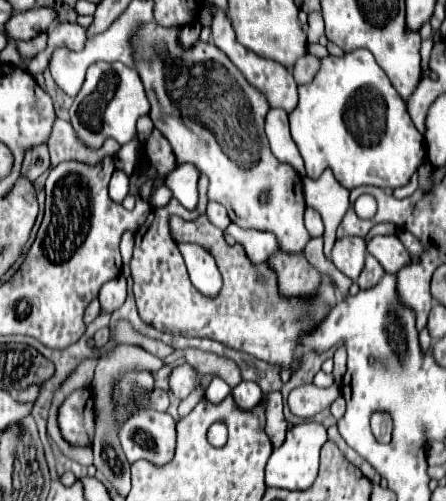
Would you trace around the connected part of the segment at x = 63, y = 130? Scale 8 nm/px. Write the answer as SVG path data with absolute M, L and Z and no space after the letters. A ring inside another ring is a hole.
M57 119L53 125L53 133L49 137L49 153L51 153L51 167L57 167L61 161L81 161L87 165L97 165L105 157L115 157L119 151L119 143L107 139L99 151L85 149L85 145L73 133L69 121Z

